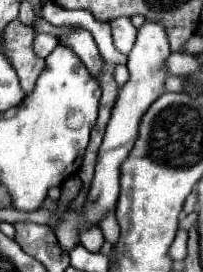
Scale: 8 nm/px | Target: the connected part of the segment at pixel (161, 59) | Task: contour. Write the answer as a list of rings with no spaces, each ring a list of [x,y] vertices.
[[[145,20],[143,26],[137,30],[137,40],[135,40],[133,50],[127,56],[129,58],[127,60],[127,68],[129,68],[131,78],[119,90],[117,102],[113,106],[111,120],[109,120],[107,130],[105,130],[103,144],[99,148],[99,158],[97,158],[97,166],[95,166],[95,178],[93,178],[93,184],[91,184],[91,198],[95,198],[95,206],[85,206],[83,214],[65,212],[63,220],[57,226],[53,226],[53,232],[55,232],[63,252],[69,252],[71,248],[75,248],[79,244],[79,232],[81,232],[81,228],[85,224],[99,226],[99,222],[105,216],[105,212],[115,208],[115,202],[117,202],[117,196],[119,196],[119,166],[121,166],[123,158],[129,156],[131,146],[135,144],[141,116],[147,112],[147,106],[151,106],[151,102],[155,102],[155,98],[163,90],[165,78],[167,78],[165,60],[167,60],[169,54],[171,54],[171,48],[169,48],[169,40],[167,40],[165,28],[161,24]]]

